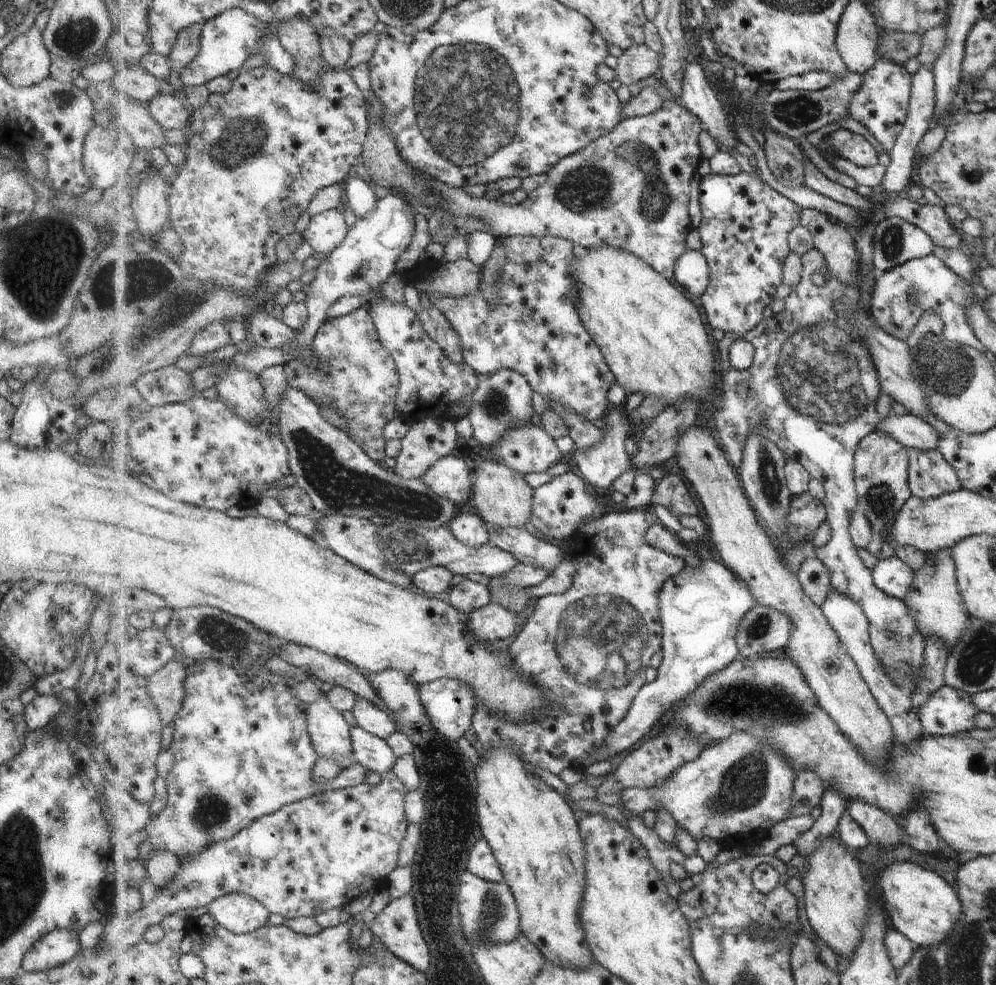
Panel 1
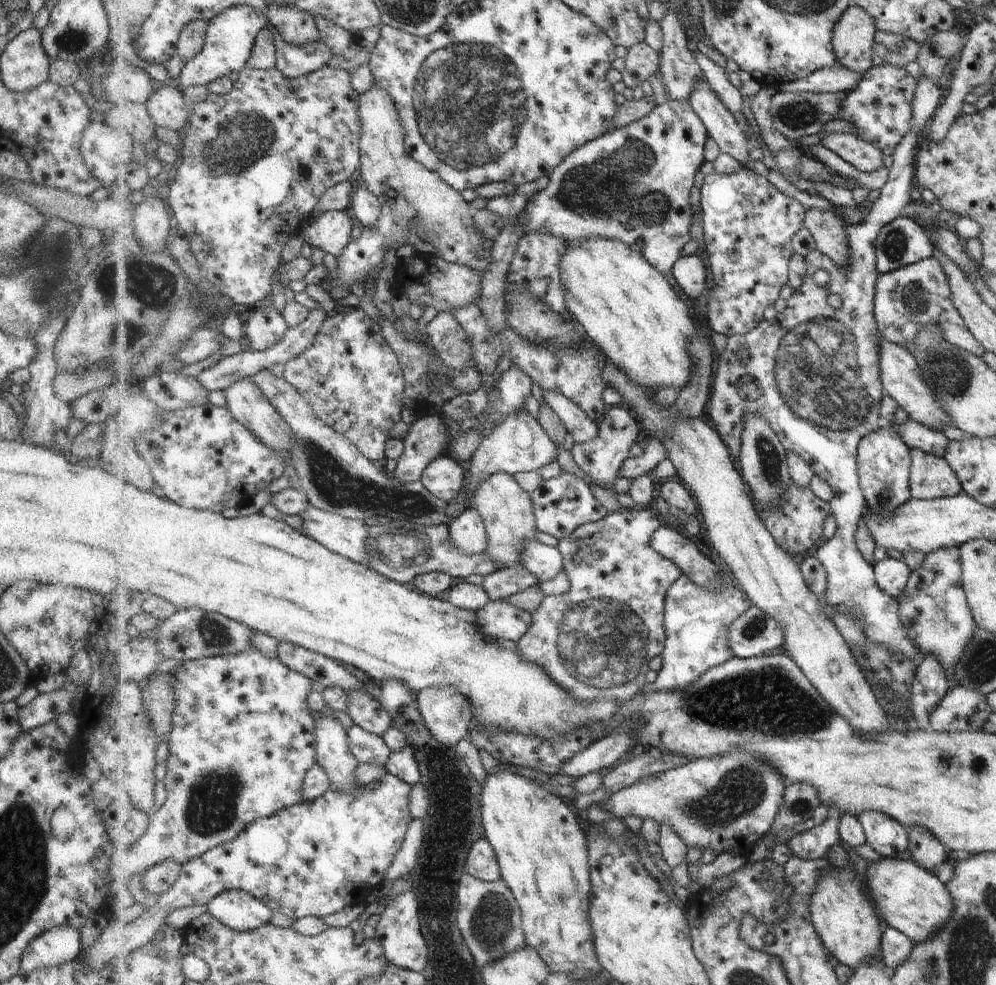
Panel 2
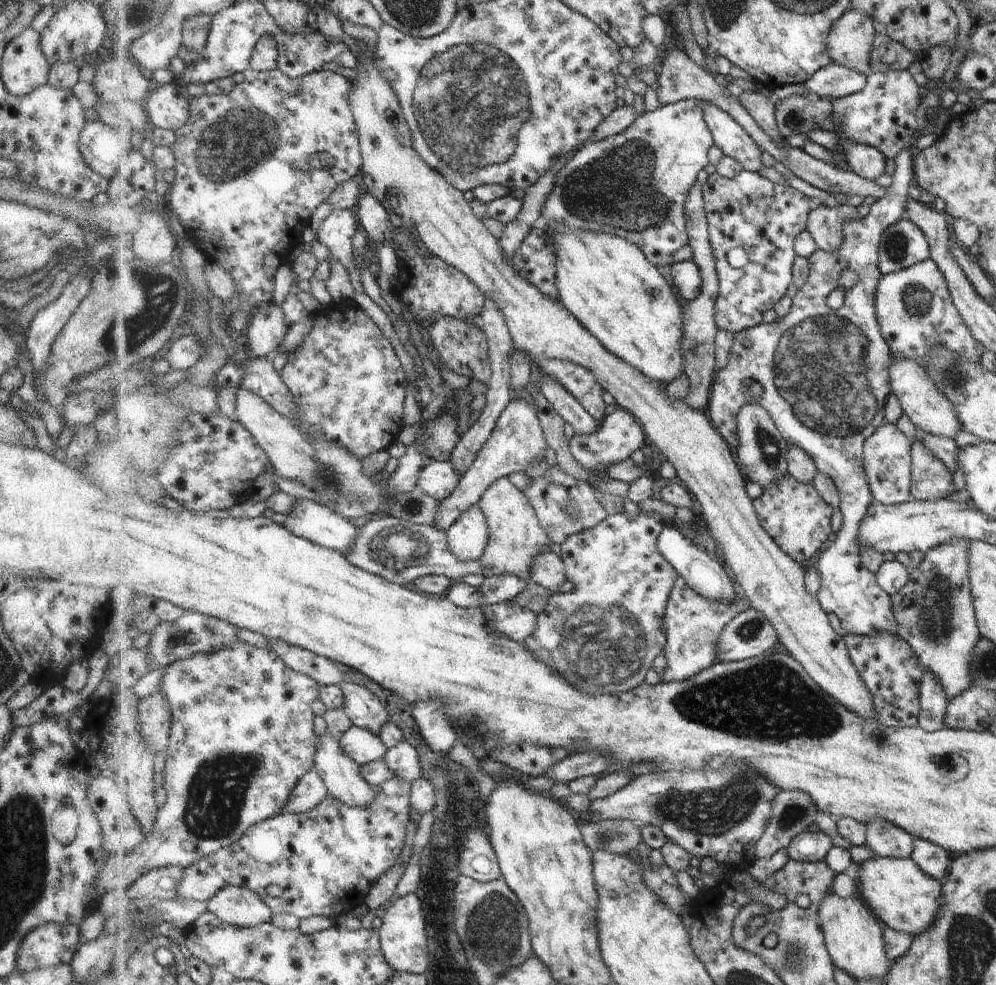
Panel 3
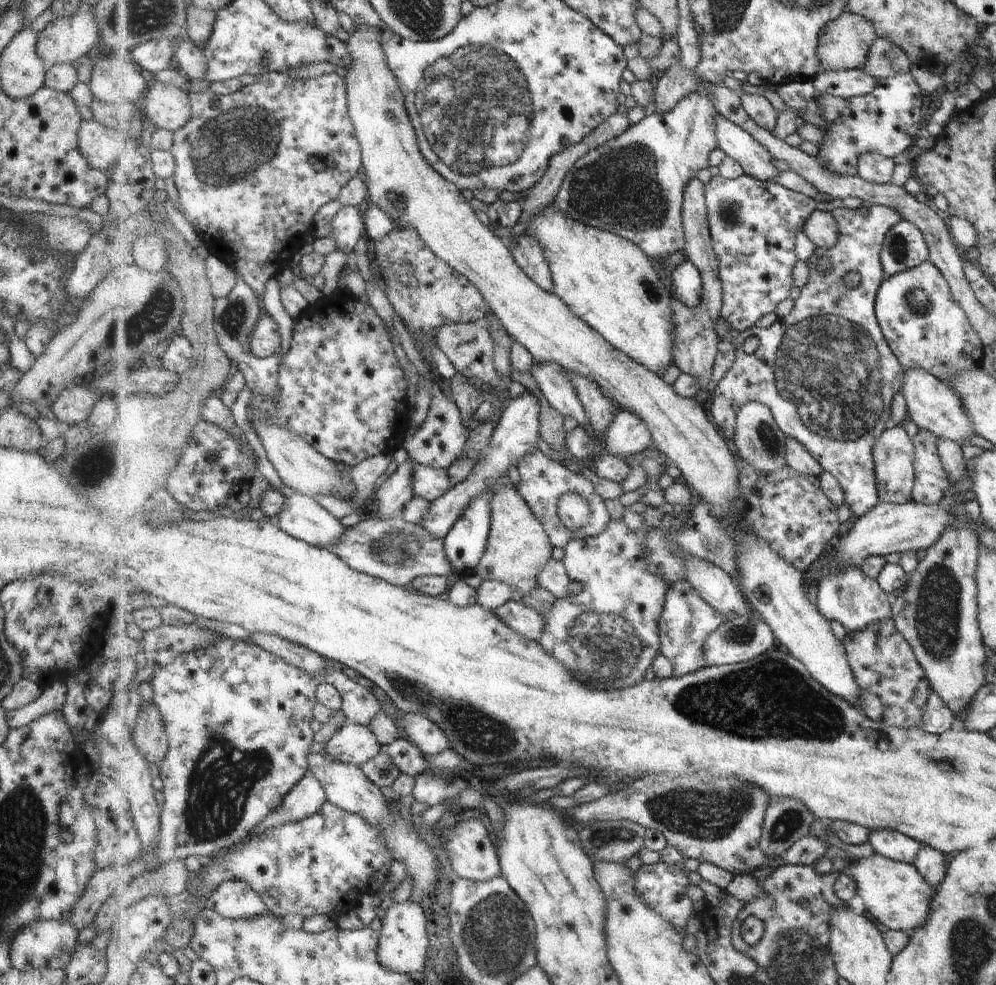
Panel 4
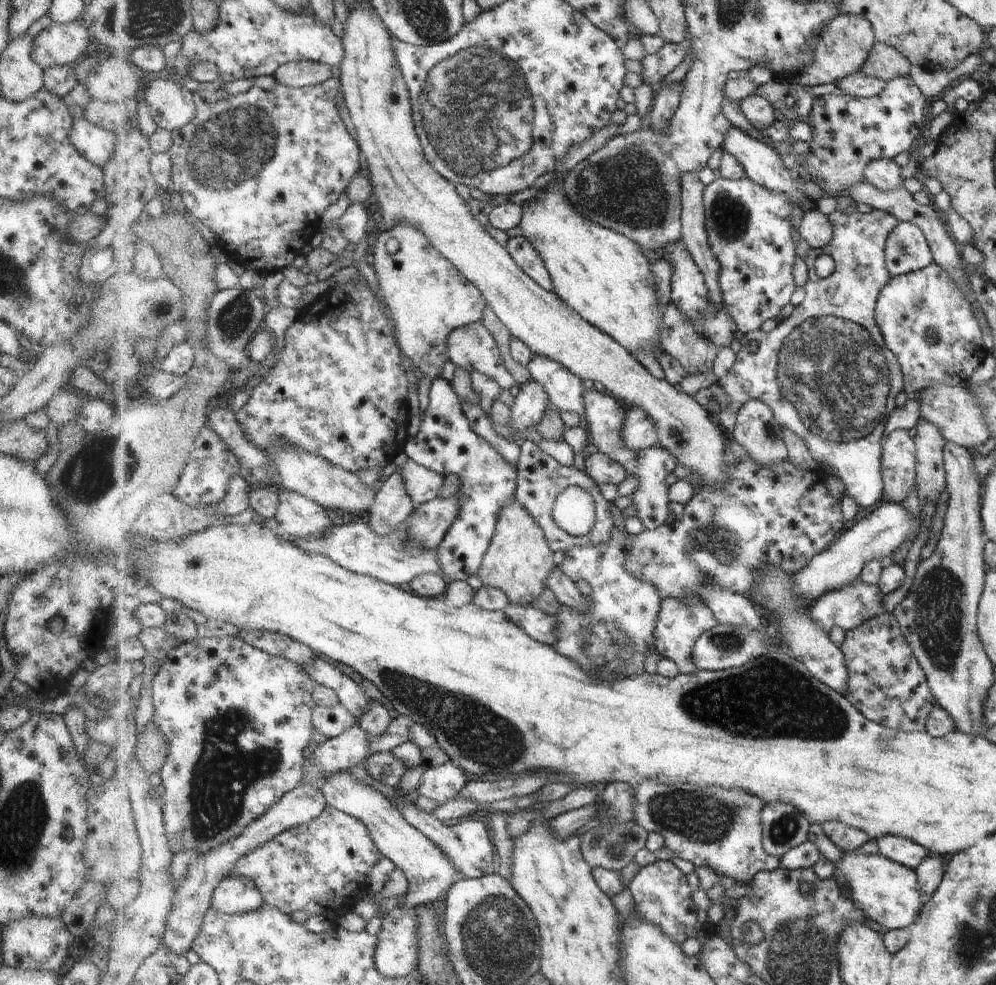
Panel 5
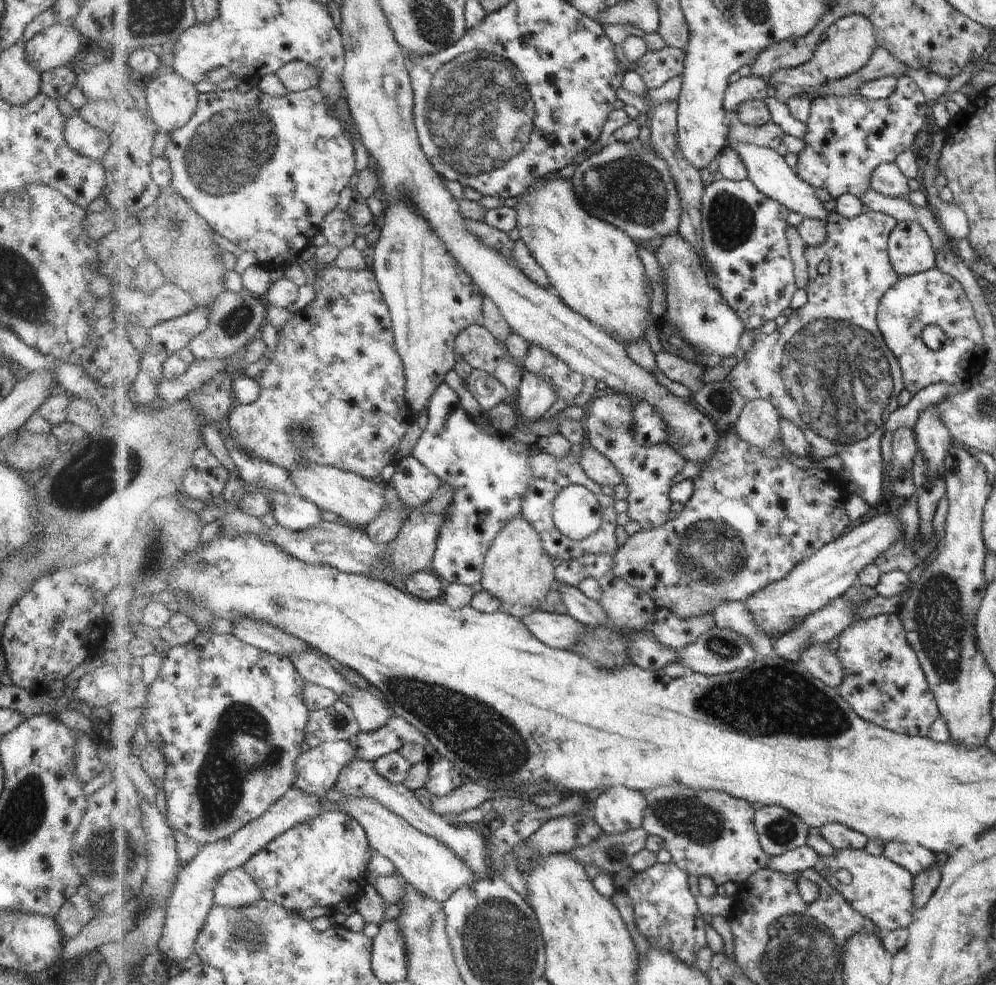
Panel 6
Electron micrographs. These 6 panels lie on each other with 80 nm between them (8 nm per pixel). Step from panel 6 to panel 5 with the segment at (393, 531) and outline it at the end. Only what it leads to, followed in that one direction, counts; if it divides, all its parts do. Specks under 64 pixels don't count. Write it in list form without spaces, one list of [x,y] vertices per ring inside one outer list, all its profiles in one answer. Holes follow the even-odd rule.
[[[396,471],[384,480],[381,488],[378,490],[375,504],[372,506],[367,520],[369,520],[371,528],[374,528],[376,533],[384,537],[391,534],[401,523],[405,523],[416,507],[407,492],[400,473]]]

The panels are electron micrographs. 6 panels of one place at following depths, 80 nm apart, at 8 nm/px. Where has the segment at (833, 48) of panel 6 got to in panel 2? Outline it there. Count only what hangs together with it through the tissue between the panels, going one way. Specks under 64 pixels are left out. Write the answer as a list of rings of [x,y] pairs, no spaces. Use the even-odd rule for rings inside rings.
[[[852,5],[835,25],[833,48],[841,65],[860,74],[874,68],[876,20],[863,8]]]

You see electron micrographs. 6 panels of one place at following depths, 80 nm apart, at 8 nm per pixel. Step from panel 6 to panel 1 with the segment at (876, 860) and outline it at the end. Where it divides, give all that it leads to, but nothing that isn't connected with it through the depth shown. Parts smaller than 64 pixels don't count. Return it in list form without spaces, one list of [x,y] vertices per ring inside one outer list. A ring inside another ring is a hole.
[[[908,861],[892,863],[883,870],[878,886],[883,891],[884,908],[887,908],[894,929],[899,930],[915,949],[937,948],[943,944],[962,916],[962,904],[951,883]]]

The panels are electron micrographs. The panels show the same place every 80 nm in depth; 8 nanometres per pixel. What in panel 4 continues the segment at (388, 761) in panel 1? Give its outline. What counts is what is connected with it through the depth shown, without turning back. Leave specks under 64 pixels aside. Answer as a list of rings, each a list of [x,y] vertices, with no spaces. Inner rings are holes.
[[[348,721],[325,743],[324,750],[333,760],[359,767],[375,758],[382,745],[369,727]]]

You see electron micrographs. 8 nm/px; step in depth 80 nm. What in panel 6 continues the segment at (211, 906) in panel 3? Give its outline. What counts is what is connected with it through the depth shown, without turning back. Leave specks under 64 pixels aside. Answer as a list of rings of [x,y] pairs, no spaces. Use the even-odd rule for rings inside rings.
[[[243,867],[230,870],[219,879],[214,890],[217,905],[246,907],[263,897],[262,888]]]

